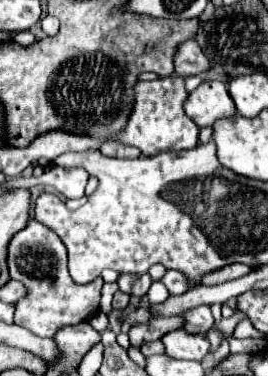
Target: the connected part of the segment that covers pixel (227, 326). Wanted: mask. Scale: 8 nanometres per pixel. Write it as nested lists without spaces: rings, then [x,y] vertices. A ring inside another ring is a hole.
[[[236,311],[235,314],[230,318],[222,318],[219,321],[215,321],[214,327],[220,330],[225,335],[232,336],[238,322],[246,318],[247,317],[245,313],[240,313],[240,311]]]

